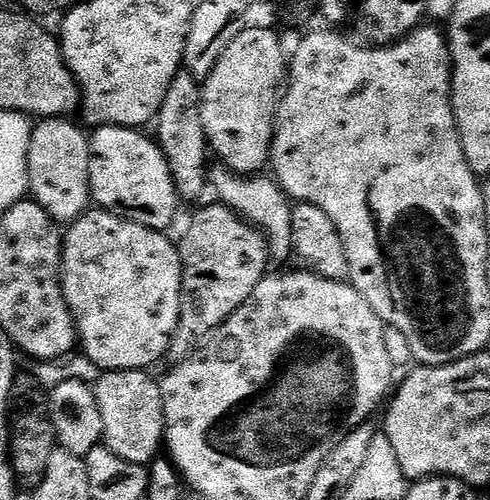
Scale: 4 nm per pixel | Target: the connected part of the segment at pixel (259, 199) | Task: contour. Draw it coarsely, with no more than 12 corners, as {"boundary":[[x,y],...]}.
{"boundary":[[208,174],[217,201],[294,249],[292,202],[273,177]]}

